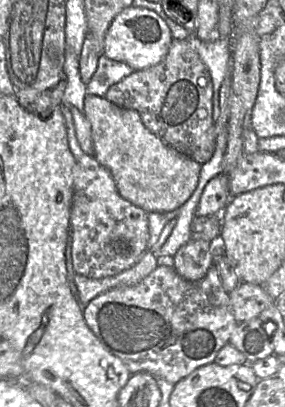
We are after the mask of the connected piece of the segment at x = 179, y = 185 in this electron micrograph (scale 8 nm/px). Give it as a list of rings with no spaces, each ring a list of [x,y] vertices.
[[[86,94],[84,114],[91,125],[93,156],[109,170],[124,199],[150,213],[176,210],[190,198],[202,165],[151,133],[136,111],[118,107],[105,97]]]

